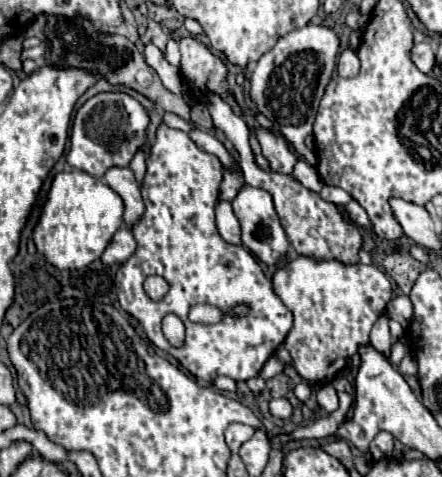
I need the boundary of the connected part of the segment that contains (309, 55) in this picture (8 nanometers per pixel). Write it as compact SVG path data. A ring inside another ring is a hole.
M309 22L307 26L281 36L277 44L259 58L251 74L251 96L257 102L259 112L273 122L273 126L287 138L297 154L301 154L311 166L315 166L317 156L305 146L305 138L313 134L319 100L331 82L337 66L337 54L337 34L319 22Z

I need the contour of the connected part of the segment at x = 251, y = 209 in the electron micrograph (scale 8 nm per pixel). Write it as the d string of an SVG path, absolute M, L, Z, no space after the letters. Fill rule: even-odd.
M245 184L239 194L233 198L231 202L233 206L233 212L241 224L241 240L243 240L243 246L247 250L251 250L251 254L255 258L259 258L261 262L265 264L277 264L279 260L285 260L287 256L287 248L289 248L289 240L279 224L279 218L277 218L277 212L273 208L273 200L271 200L271 194L261 190L261 188L251 188L249 184Z

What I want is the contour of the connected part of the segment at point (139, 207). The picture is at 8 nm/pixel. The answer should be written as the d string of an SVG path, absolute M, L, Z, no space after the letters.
M129 166L109 168L105 172L105 182L123 198L123 204L125 204L123 218L125 218L127 226L133 226L141 218L141 214L145 210L145 206L141 204L143 198L141 198L139 184L137 184L137 180L133 176L133 170Z

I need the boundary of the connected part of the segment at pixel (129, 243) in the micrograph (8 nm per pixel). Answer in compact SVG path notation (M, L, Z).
M119 228L111 240L111 244L105 248L101 262L103 264L121 264L135 252L135 240L129 228Z

